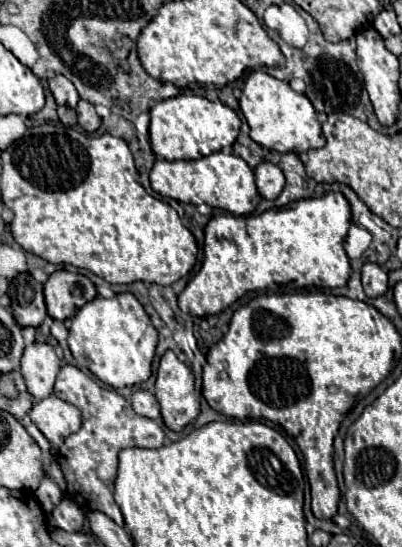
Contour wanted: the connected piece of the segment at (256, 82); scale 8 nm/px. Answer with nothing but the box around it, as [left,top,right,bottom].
[239,71,326,153]

